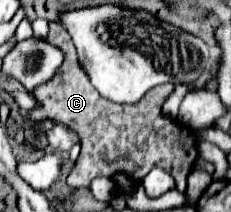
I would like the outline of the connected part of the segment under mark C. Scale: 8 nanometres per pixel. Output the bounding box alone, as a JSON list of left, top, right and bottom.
[29,22,197,192]

